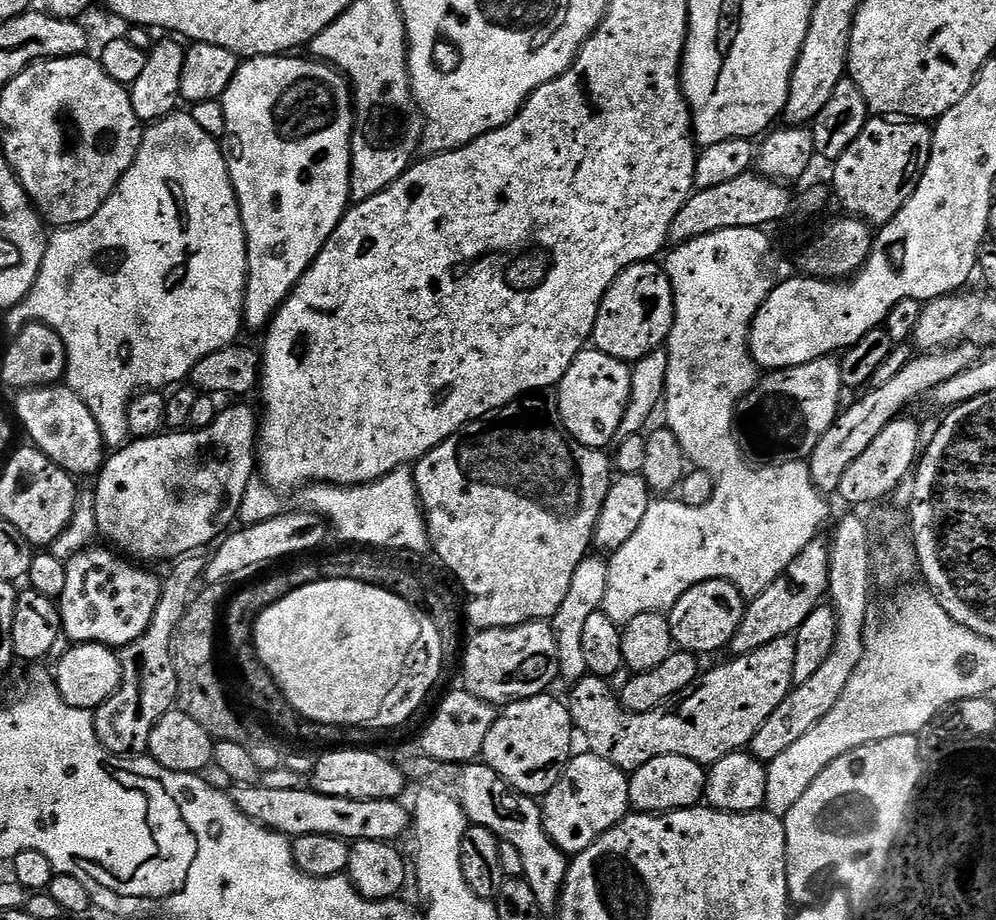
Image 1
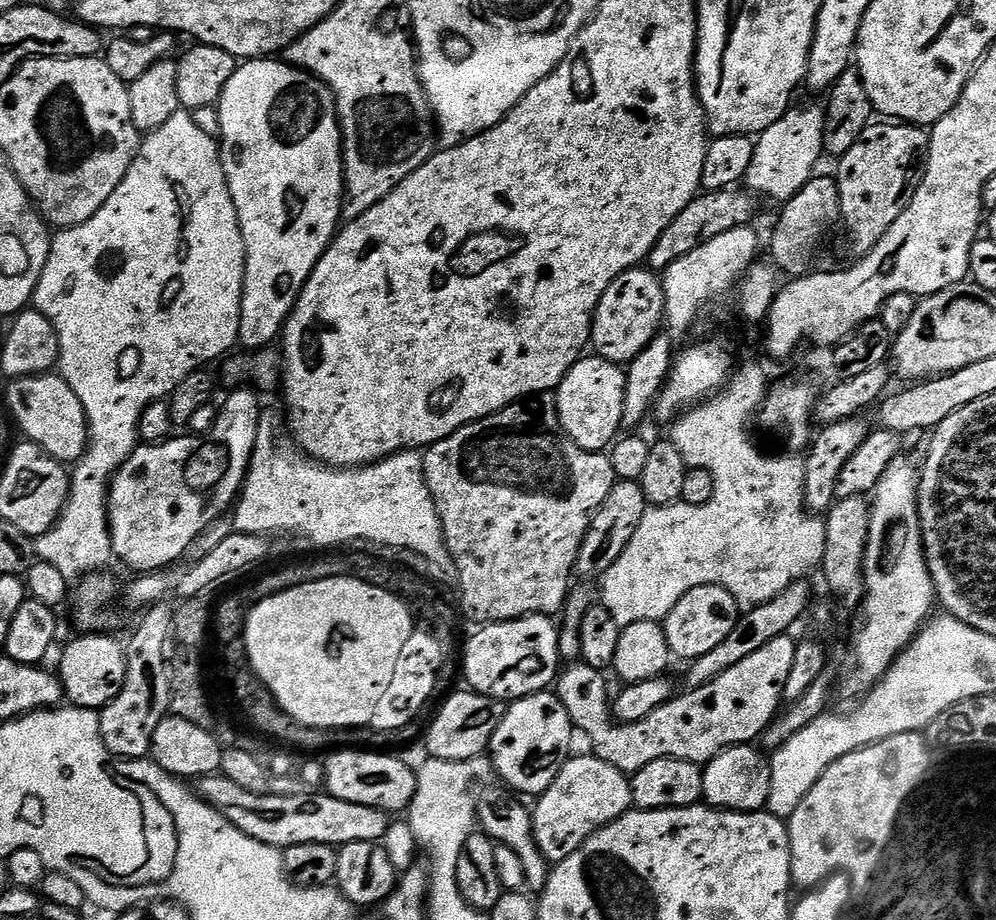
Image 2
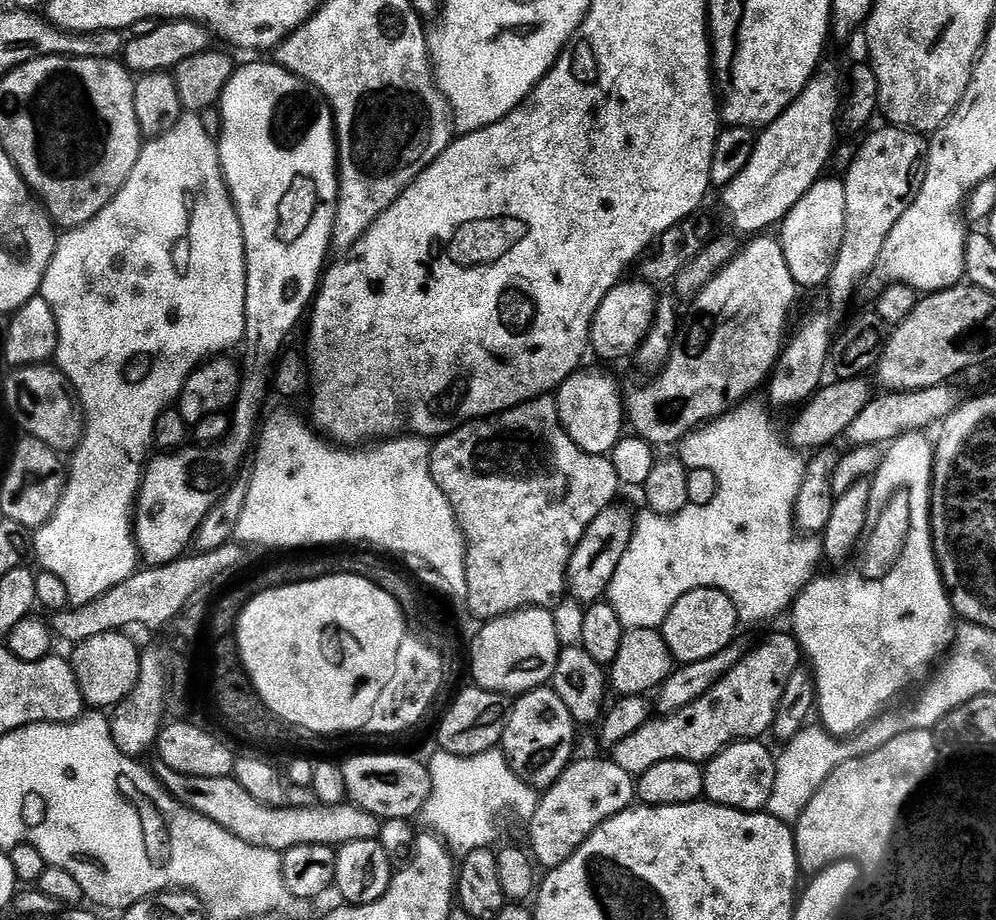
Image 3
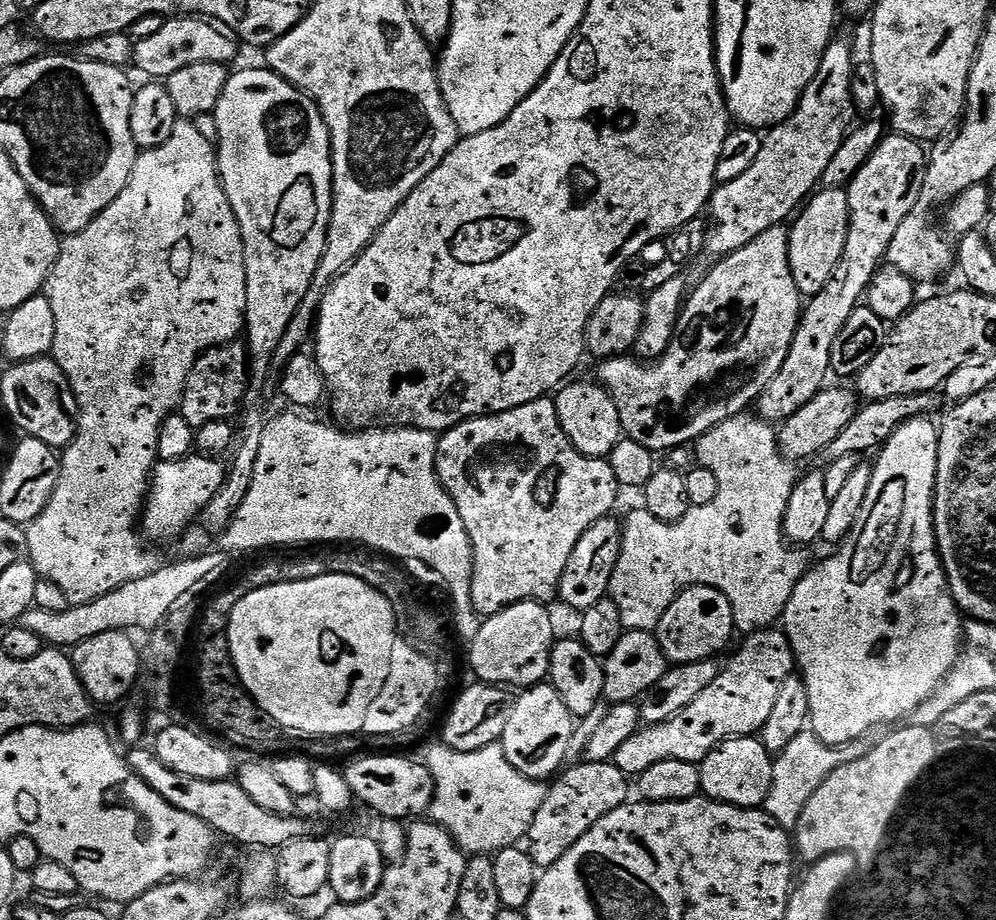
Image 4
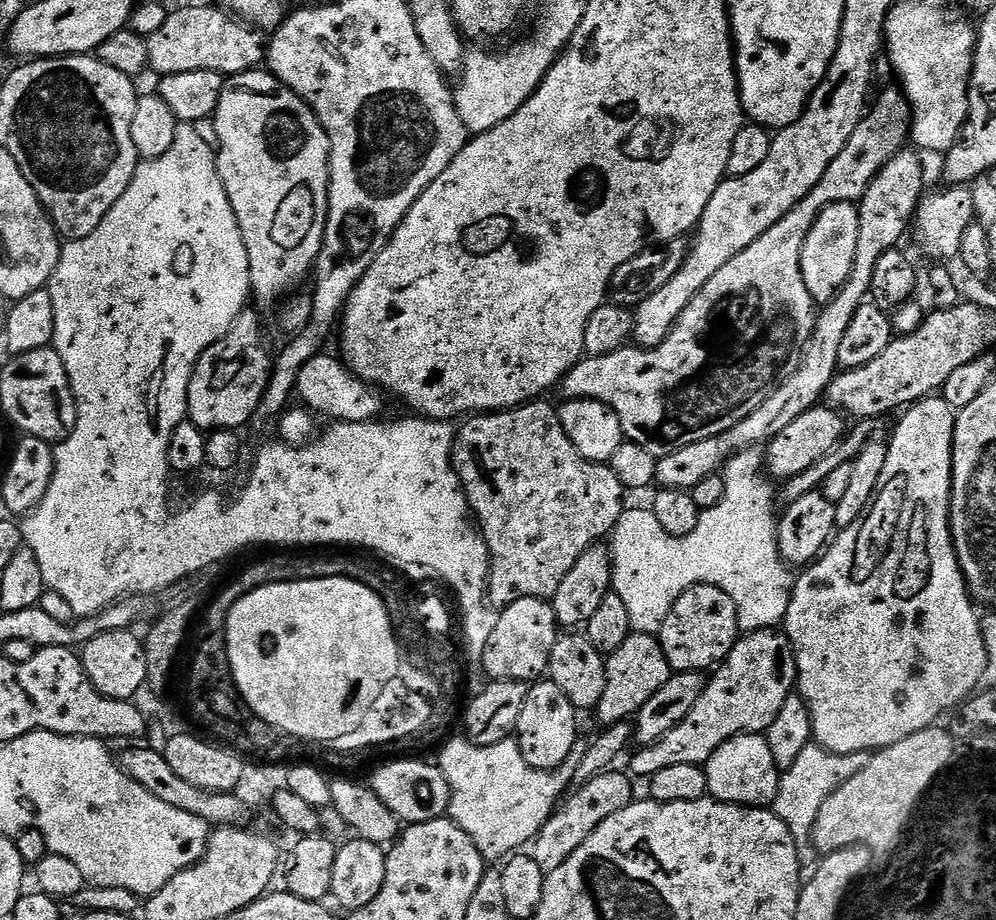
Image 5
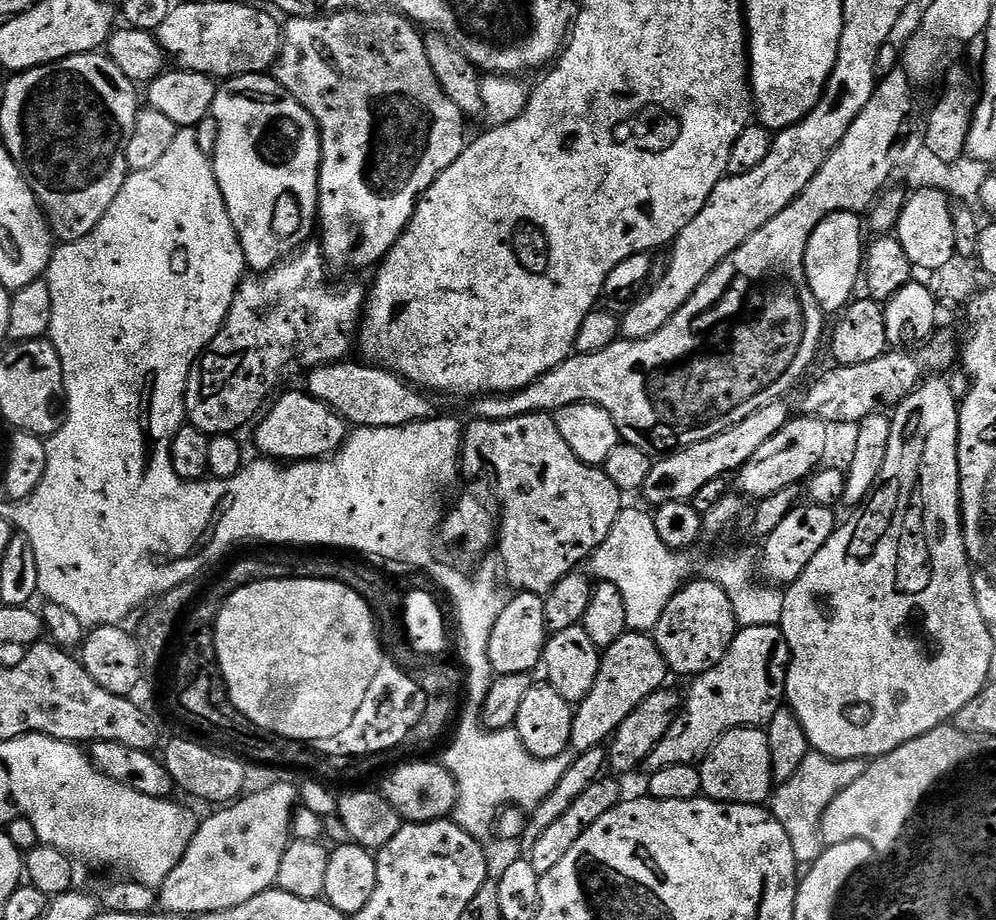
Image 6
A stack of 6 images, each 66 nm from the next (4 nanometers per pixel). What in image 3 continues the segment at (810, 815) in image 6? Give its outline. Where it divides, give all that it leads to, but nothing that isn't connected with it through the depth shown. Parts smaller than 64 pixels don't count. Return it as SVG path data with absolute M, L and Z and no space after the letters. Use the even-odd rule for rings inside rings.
M809 727L799 736L783 745L784 753L776 756L776 777L774 790L766 809L769 816L778 818L783 824L792 826L806 810L810 798L824 785L824 779L840 764L852 759L854 749L844 738L826 738L823 727ZM812 728L812 729L811 729ZM809 731L809 732L808 732ZM828 739L828 740L824 740Z

